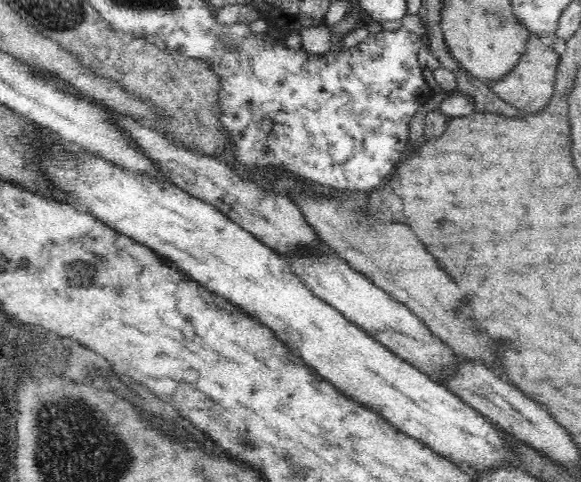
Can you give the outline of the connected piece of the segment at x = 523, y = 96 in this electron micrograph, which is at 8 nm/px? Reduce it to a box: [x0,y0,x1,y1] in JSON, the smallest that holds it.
[486,36,560,114]

